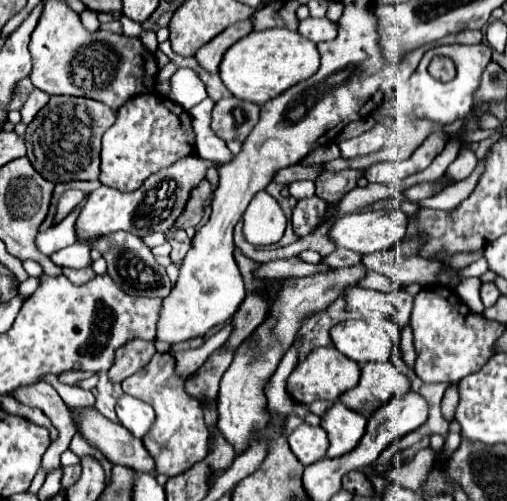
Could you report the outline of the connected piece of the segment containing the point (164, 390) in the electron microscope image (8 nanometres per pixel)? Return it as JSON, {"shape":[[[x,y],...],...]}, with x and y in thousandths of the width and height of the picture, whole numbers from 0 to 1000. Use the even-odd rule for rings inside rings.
{"shape":[[[304,707],[284,735],[241,762],[241,778],[304,810],[308,842],[280,878],[308,922],[308,946],[351,950],[410,906],[410,854],[394,802],[363,782],[363,758],[343,750],[343,715],[335,707]]]}

